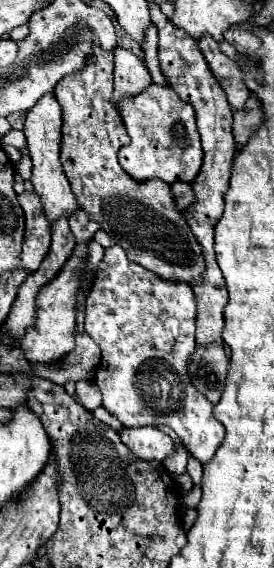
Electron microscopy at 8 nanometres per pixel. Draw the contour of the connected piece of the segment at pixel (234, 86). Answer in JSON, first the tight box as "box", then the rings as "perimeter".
{"box":[200,35,250,109],"perimeter":[[[202,35],[200,37],[200,49],[204,59],[208,61],[212,73],[216,75],[218,83],[222,85],[222,89],[228,95],[228,103],[232,105],[232,109],[240,109],[244,107],[246,99],[250,97],[250,91],[244,83],[244,75],[240,71],[240,65],[236,61],[232,61],[230,57],[226,57],[220,51],[220,43],[216,39],[212,39],[210,35]]]}

